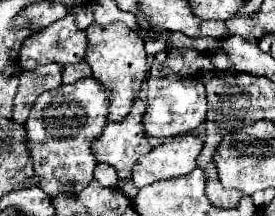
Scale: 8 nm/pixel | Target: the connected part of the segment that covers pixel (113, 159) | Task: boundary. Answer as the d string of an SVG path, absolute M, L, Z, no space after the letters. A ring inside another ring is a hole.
M136 99L130 115L122 123L108 123L102 135L92 145L96 161L116 167L118 179L128 179L138 157L152 151L148 137L142 129L144 113L144 99Z

